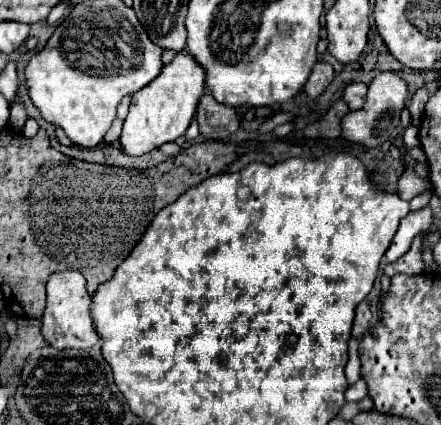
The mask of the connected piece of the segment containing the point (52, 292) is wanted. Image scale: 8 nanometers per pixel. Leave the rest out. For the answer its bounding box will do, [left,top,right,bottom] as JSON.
[42,271,100,349]

